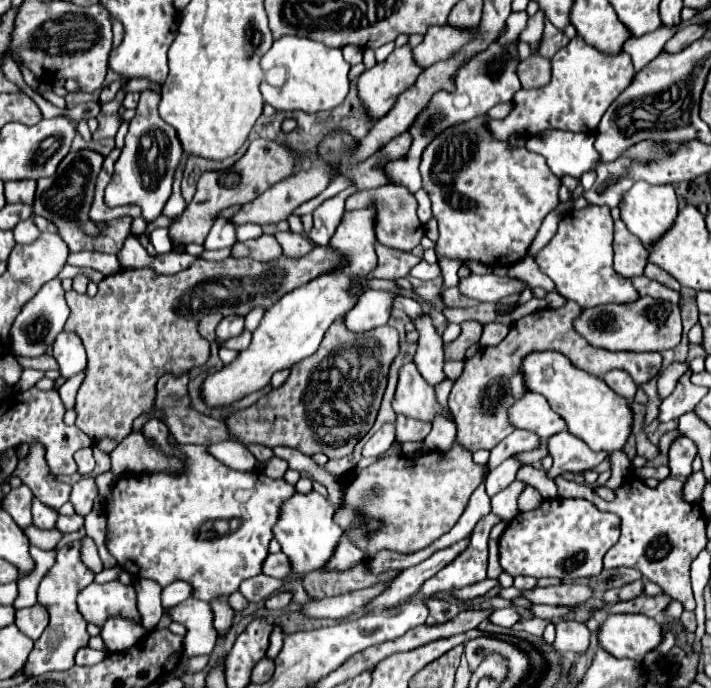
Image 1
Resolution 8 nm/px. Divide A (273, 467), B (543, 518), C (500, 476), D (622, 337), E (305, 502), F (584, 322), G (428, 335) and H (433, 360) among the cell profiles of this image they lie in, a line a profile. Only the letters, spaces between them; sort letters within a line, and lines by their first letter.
A
B
C
D F
E
G H

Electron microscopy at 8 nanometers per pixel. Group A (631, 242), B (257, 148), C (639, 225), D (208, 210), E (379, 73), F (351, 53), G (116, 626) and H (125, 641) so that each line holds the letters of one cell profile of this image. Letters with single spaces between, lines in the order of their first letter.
A
B D
C
E
F
G H

